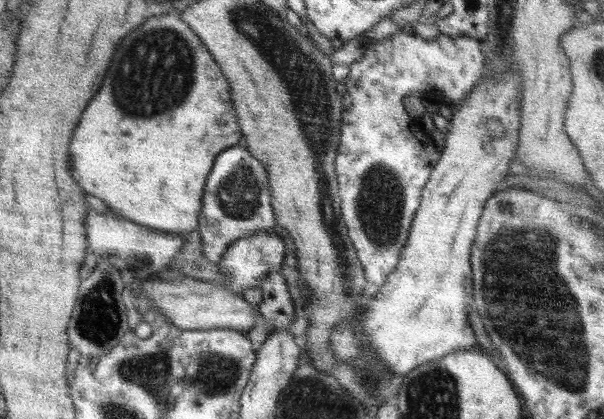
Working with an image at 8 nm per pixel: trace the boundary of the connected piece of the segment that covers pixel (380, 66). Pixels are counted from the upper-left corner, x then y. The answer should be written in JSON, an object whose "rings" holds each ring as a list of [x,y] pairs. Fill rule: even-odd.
{"rings":[[[405,28],[392,39],[376,40],[374,45],[368,46],[364,57],[349,65],[350,73],[342,81],[347,91],[342,96],[340,147],[335,159],[341,214],[364,269],[366,281],[378,287],[384,285],[386,278],[398,264],[416,210],[421,204],[422,190],[441,155],[432,136],[422,125],[416,125],[418,131],[412,131],[410,117],[406,115],[402,105],[404,97],[422,93],[430,99],[438,96],[441,101],[450,101],[455,105],[462,103],[462,99],[466,99],[466,95],[470,95],[476,88],[485,71],[485,57],[480,53],[481,43],[481,40],[470,36],[454,38],[448,34],[438,34],[436,38],[426,40]]]}

